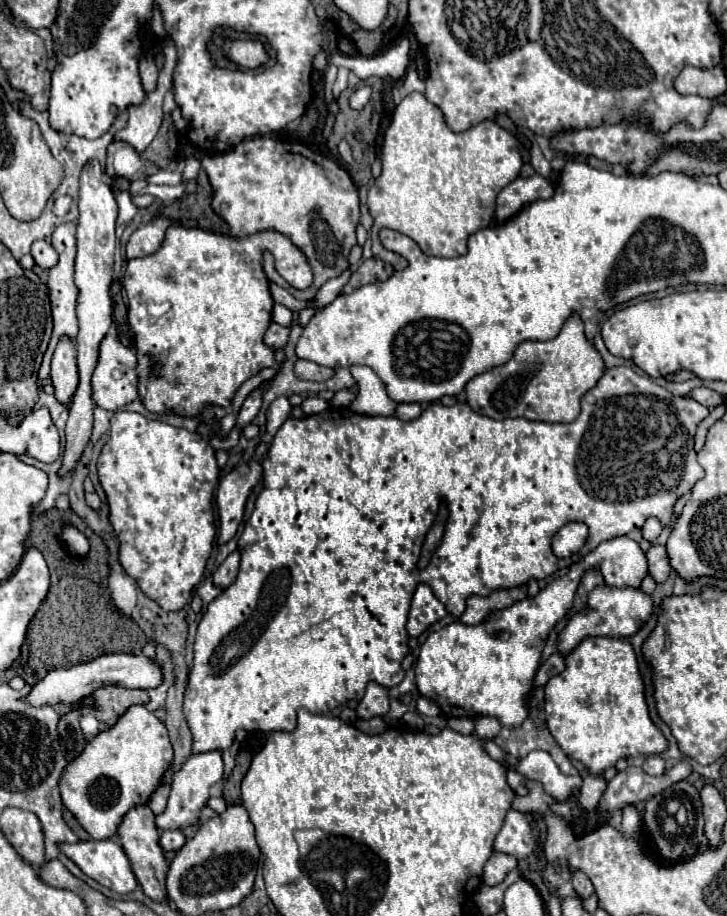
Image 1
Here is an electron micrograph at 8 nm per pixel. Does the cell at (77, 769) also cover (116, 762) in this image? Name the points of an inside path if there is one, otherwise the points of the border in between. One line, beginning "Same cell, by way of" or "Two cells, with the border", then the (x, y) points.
Same cell, by way of (97, 761)

